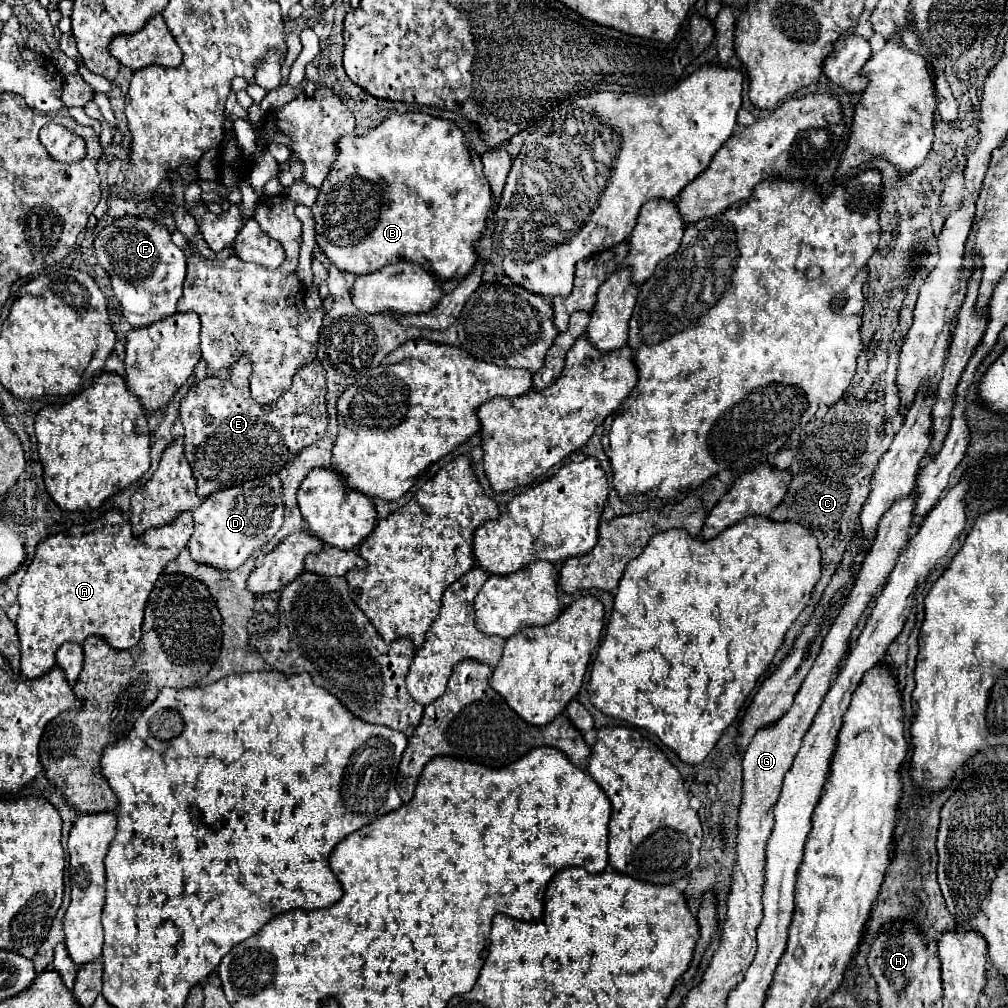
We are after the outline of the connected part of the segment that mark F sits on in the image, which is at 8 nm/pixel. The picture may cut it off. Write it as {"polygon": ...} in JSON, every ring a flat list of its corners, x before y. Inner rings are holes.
{"polygon":[[132,214,116,218,96,234,94,252,98,264,110,276,114,296,130,326,144,328,176,312,176,302,182,296,186,276,186,258,170,240,170,232,164,224]]}

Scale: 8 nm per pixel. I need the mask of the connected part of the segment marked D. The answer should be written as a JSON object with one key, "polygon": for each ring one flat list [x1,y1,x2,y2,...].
{"polygon":[[262,476,260,480,238,484,236,488,224,488,224,492,208,496,208,500,192,510,192,516,194,534,188,542,192,558,220,570,236,570,272,538,272,530,282,528,284,500,280,476]]}

